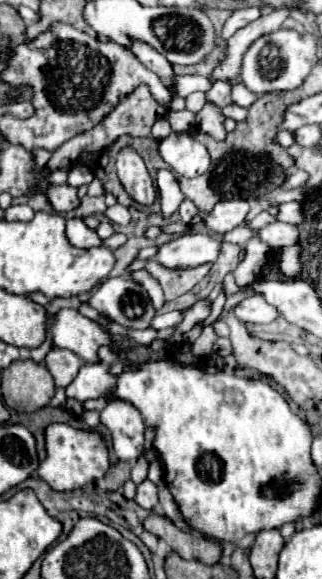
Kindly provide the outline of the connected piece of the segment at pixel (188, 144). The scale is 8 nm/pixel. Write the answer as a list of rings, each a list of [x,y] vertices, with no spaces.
[[[173,132],[165,140],[161,140],[159,152],[179,176],[195,178],[207,172],[207,148],[187,132]]]

